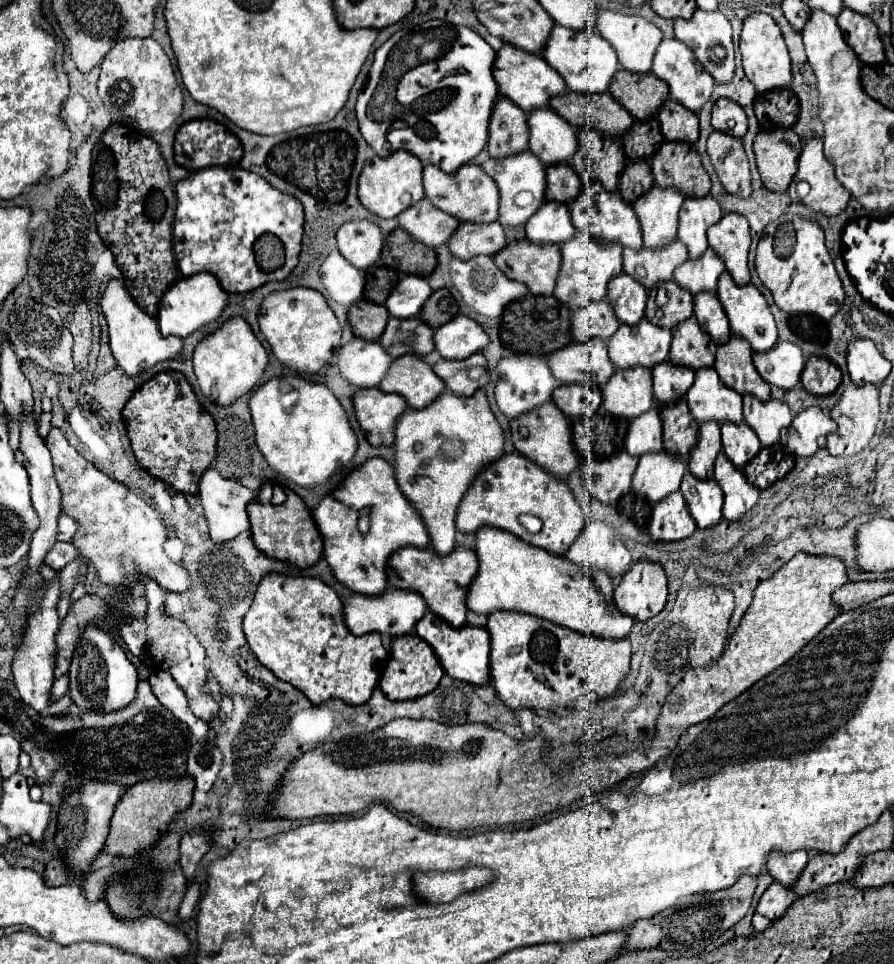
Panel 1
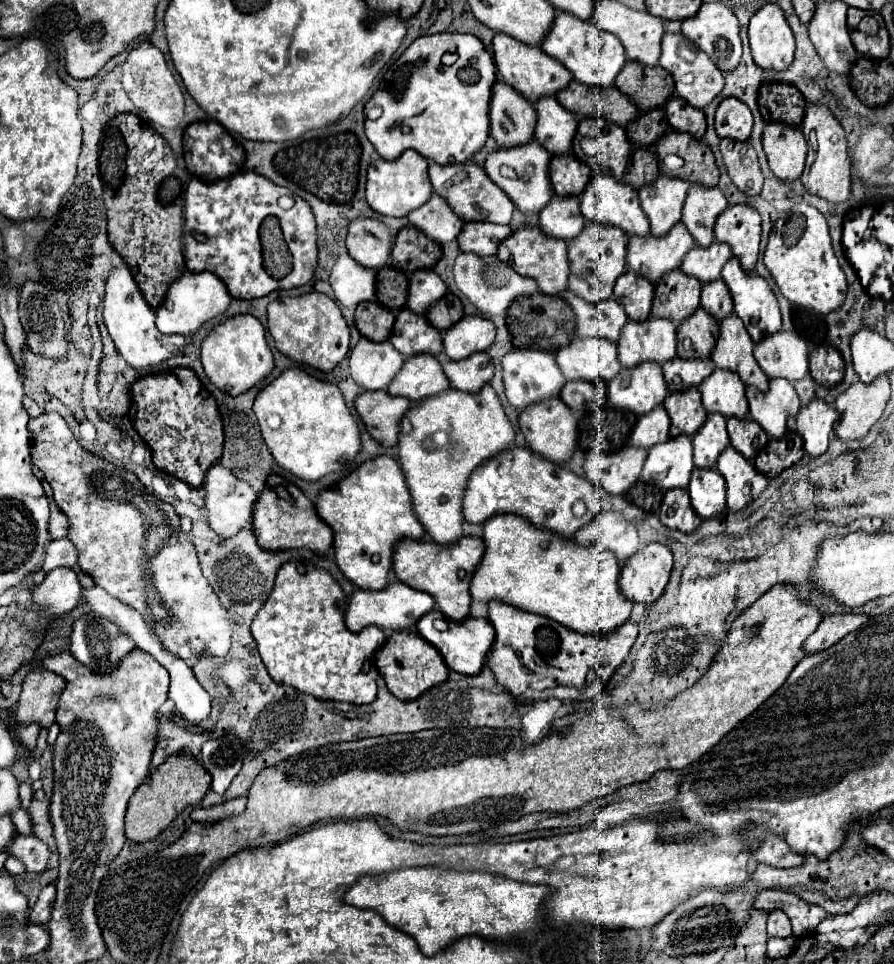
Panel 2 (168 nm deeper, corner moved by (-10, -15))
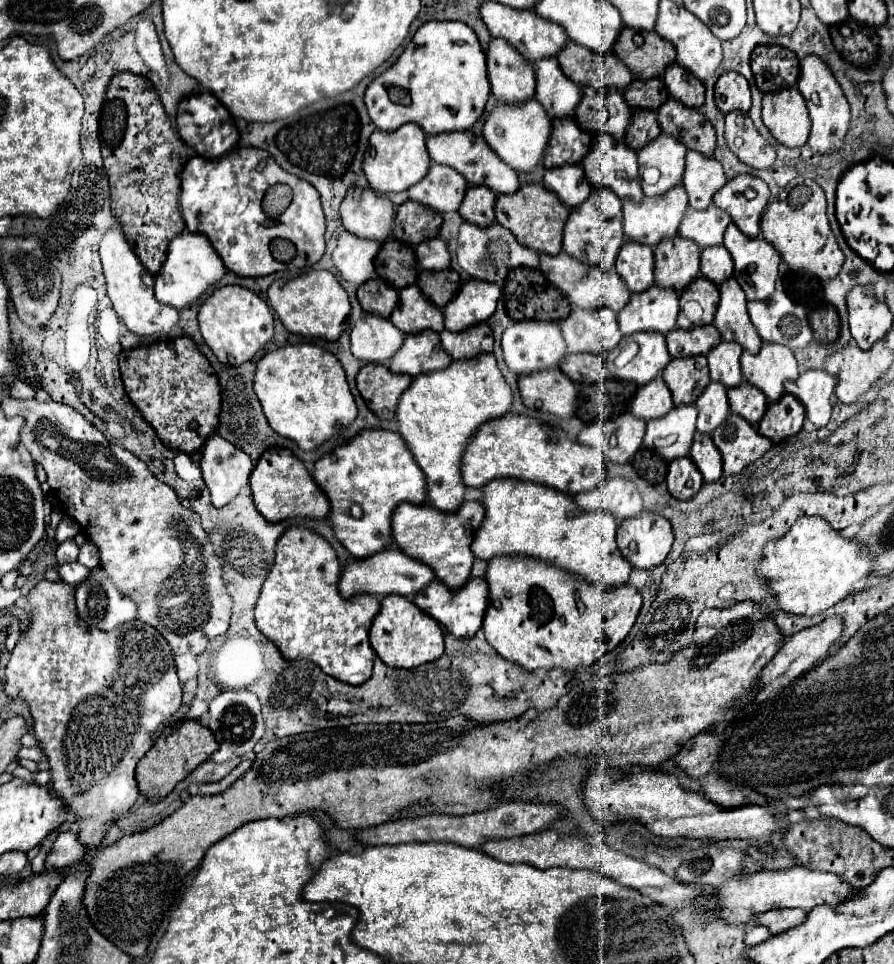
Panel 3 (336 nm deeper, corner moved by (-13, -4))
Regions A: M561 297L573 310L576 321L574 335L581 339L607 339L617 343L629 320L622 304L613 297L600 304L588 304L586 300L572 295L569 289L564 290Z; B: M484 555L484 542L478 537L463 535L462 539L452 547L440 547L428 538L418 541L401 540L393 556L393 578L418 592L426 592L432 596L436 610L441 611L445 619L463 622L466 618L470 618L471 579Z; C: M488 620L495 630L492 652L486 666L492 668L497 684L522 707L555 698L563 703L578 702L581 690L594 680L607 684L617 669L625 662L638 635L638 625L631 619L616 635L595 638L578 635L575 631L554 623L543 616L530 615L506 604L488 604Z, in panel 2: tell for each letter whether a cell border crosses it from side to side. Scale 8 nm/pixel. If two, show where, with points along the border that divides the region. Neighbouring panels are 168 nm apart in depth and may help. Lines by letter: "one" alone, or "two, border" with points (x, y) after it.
A: one
B: one
C: one

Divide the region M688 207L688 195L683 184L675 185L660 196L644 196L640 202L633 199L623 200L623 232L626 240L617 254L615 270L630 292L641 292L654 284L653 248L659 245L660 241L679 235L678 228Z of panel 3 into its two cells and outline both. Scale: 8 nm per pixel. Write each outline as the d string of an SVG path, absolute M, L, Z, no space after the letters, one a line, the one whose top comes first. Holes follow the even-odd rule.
M683 184L675 185L675 187L660 196L644 196L640 202L633 199L623 200L623 232L625 238L654 248L655 245L659 245L660 241L679 235L678 228L680 228L684 212L688 207L688 195Z
M626 239L617 254L615 270L630 292L648 289L654 284L653 248Z

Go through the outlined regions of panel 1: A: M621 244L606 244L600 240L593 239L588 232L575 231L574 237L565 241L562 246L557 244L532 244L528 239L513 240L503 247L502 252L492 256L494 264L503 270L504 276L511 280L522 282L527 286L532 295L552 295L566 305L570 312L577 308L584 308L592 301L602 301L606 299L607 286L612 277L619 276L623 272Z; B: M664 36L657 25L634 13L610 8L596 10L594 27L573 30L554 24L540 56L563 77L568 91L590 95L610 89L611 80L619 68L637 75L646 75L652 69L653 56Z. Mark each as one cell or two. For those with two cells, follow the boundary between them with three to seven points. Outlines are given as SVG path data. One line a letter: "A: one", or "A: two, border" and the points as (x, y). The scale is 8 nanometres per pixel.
A: two, border (560, 246), (561, 261), (553, 290), (554, 293)
B: two, border (594, 26), (610, 43), (620, 67)

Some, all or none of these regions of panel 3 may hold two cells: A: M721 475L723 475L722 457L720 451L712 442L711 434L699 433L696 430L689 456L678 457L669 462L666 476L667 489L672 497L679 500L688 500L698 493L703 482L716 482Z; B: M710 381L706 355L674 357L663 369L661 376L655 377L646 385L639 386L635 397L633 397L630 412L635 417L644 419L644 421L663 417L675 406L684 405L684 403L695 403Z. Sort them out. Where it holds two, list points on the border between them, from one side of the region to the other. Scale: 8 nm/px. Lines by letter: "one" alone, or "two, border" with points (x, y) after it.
A: two, border (689, 455), (697, 468), (704, 481)
B: two, border (662, 376), (669, 389), (672, 402), (675, 405)

